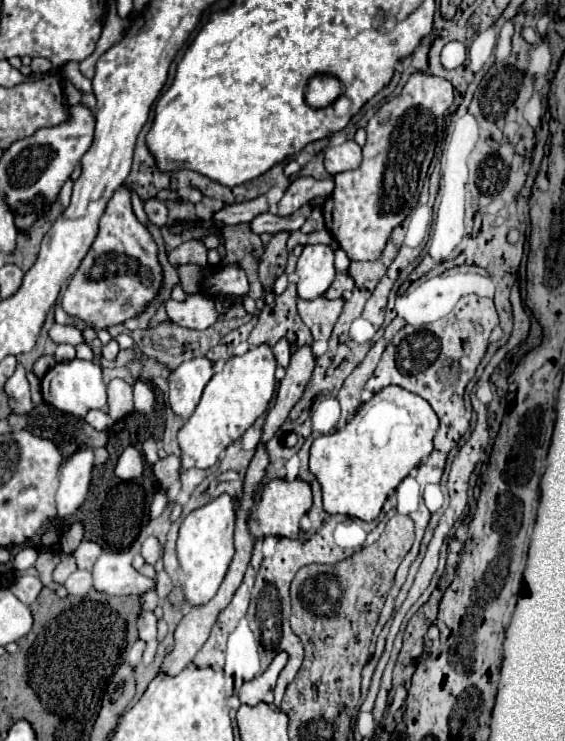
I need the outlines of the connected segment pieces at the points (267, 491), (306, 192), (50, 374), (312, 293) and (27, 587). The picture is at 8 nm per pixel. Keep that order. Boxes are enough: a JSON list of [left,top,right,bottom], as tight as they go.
[[249,479,311,539],[279,177,333,217],[41,359,107,417],[295,245,335,301],[11,575,43,605]]

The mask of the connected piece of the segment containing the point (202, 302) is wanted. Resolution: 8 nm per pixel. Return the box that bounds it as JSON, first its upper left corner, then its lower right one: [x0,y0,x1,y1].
[165,293,219,329]

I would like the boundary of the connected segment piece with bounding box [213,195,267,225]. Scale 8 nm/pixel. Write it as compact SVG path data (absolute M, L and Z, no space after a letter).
M261 195L251 201L225 205L223 209L213 213L213 219L223 221L227 225L237 225L237 223L249 223L253 217L257 217L259 213L265 213L265 211L267 211L267 201L265 201L265 195Z

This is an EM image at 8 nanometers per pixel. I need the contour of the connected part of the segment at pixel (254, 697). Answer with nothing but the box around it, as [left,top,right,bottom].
[239,651,287,705]

